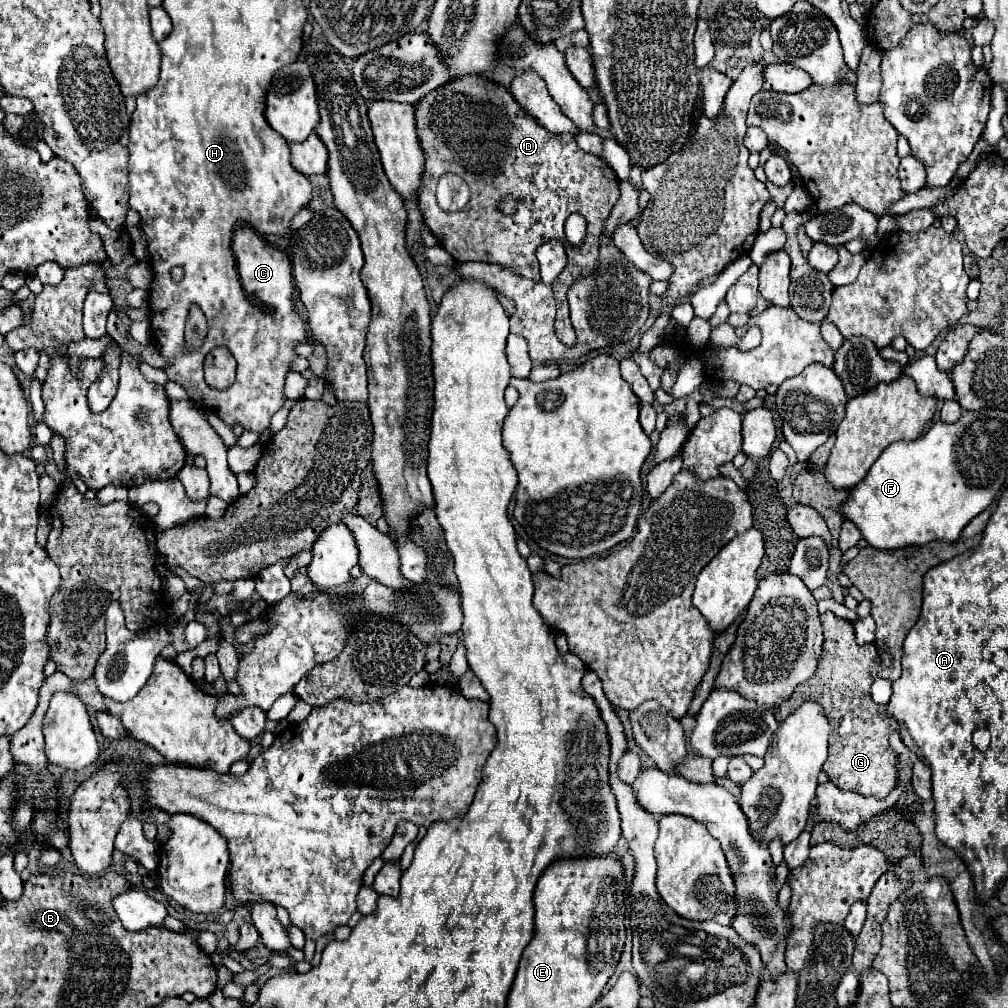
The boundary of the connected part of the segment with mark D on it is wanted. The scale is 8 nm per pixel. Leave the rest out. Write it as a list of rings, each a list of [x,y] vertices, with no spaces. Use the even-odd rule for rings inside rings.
[[[465,75],[457,77],[455,81],[449,81],[431,93],[423,95],[415,105],[415,121],[417,121],[417,137],[425,155],[425,171],[421,175],[421,187],[417,191],[417,203],[423,213],[425,225],[431,229],[431,233],[437,237],[439,245],[457,261],[485,261],[495,263],[501,267],[511,269],[515,275],[527,277],[537,281],[539,279],[539,263],[535,257],[535,251],[539,245],[557,239],[565,245],[567,251],[567,267],[561,271],[561,275],[553,283],[555,301],[557,301],[557,319],[555,319],[555,333],[557,339],[565,345],[575,343],[575,331],[569,319],[569,303],[567,303],[567,291],[571,283],[579,277],[585,277],[595,271],[599,263],[599,237],[603,221],[607,219],[609,211],[619,199],[619,179],[613,175],[613,169],[597,155],[585,153],[577,149],[575,137],[563,137],[545,131],[523,107],[513,99],[509,89],[503,85],[483,77],[483,75]],[[455,173],[471,189],[471,199],[465,205],[465,209],[457,213],[447,213],[437,205],[435,199],[435,187],[439,177]],[[507,195],[513,197],[517,209],[511,215],[505,215],[499,209],[499,201]],[[571,213],[579,213],[587,219],[587,237],[581,247],[571,247],[563,233],[563,223]]]

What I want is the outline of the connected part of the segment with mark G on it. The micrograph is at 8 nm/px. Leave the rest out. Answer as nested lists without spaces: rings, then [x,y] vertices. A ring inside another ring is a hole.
[[[823,613],[821,625],[825,641],[819,667],[811,679],[797,685],[791,699],[775,709],[775,717],[777,721],[785,719],[805,699],[821,703],[831,725],[829,757],[823,769],[839,789],[885,799],[897,785],[895,753],[889,747],[889,733],[897,729],[897,721],[887,715],[887,705],[877,705],[871,699],[871,669],[877,661],[877,647],[875,643],[857,645],[853,625],[833,613]]]

